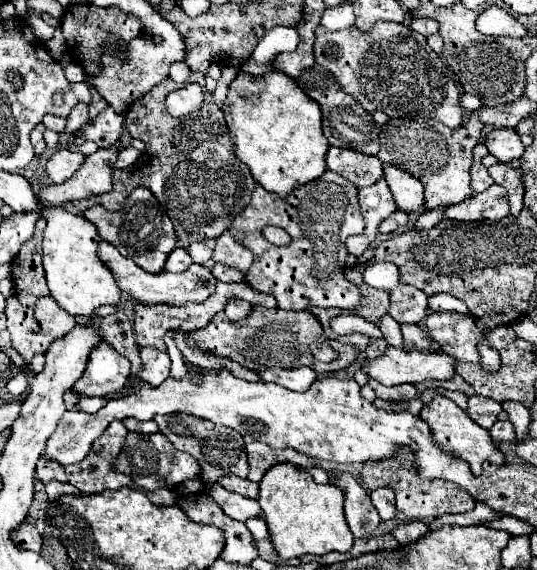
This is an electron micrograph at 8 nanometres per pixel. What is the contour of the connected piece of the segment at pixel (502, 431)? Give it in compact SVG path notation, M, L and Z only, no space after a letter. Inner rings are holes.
M509 420L505 422L497 422L489 429L492 440L499 440L499 444L507 444L507 442L515 442L515 428Z

